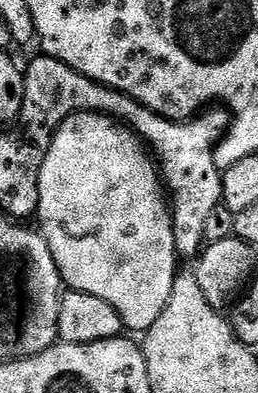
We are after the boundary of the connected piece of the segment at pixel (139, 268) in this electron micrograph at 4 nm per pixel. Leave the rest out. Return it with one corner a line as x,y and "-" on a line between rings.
72,114
56,130
38,184
38,229
58,264
63,285
106,300
124,321
125,331
147,332
162,316
178,273
172,212
160,171
149,147
131,126
106,114

